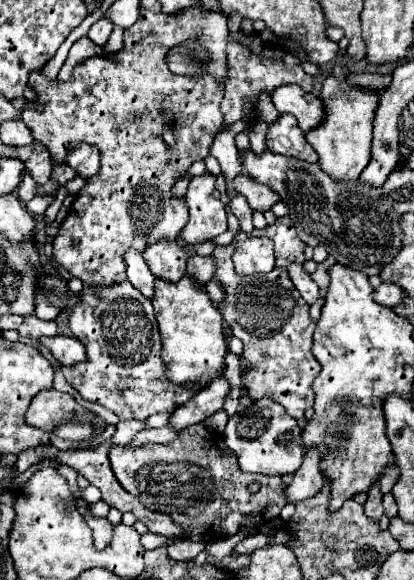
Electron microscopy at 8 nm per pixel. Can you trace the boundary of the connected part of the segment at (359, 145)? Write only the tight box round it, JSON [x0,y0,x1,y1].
[306,66,378,180]

